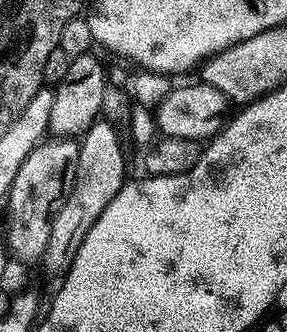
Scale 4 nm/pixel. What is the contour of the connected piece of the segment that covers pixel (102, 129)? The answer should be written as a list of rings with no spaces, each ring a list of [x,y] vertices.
[[[106,118],[96,120],[79,140],[75,181],[70,194],[65,198],[65,206],[57,210],[51,223],[49,246],[45,246],[45,254],[41,261],[41,268],[49,275],[56,278],[67,275],[69,266],[73,266],[73,258],[77,258],[77,250],[81,250],[81,242],[85,242],[85,234],[93,230],[93,222],[101,218],[101,210],[105,210],[105,206],[109,206],[109,202],[117,198],[128,176],[123,144],[119,141],[114,126]]]

